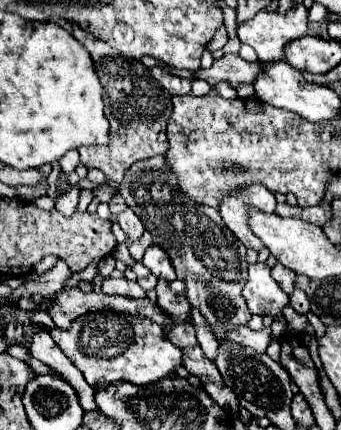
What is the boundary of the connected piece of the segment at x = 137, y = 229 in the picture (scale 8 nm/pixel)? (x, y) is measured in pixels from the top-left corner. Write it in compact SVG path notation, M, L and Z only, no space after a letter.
M126 209L122 213L116 215L116 221L120 223L120 227L130 235L130 241L140 239L140 235L144 233L144 225L140 223L140 219L134 215L132 209Z

